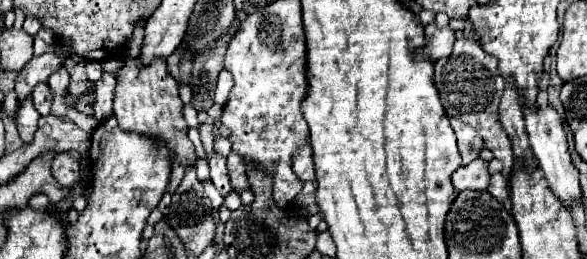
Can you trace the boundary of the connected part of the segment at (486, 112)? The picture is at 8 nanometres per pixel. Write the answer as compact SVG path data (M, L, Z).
M462 37L454 43L454 51L450 57L438 59L434 63L434 85L440 93L440 101L444 105L444 111L450 119L458 117L460 121L466 121L474 129L478 129L478 135L482 135L484 145L494 153L498 161L502 161L502 177L510 181L512 169L514 169L514 157L512 147L508 141L506 131L502 129L498 121L498 103L504 91L504 79L496 71L496 59L486 55L480 47L480 43L474 37Z

